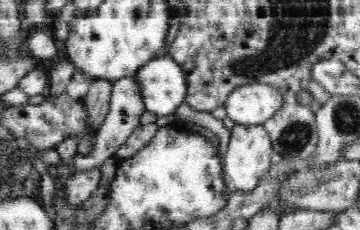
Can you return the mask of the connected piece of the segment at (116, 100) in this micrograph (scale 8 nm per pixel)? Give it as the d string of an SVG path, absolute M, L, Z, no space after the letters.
M134 74L112 80L109 111L105 121L101 123L98 136L95 137L95 143L92 145L93 149L91 149L89 155L77 155L75 159L71 160L70 167L72 167L72 170L75 172L89 171L89 169L101 167L107 159L114 157L119 147L125 144L126 139L133 133L135 127L141 125L139 118L145 110L144 103L142 102L141 88L136 79L134 79Z

